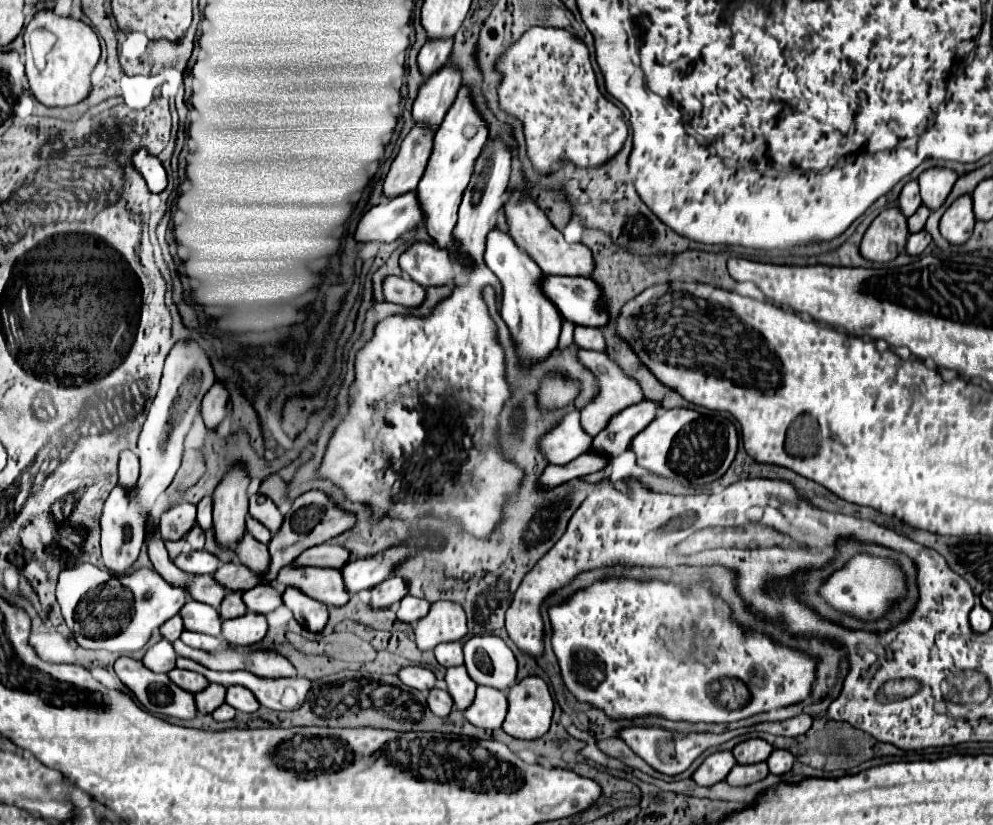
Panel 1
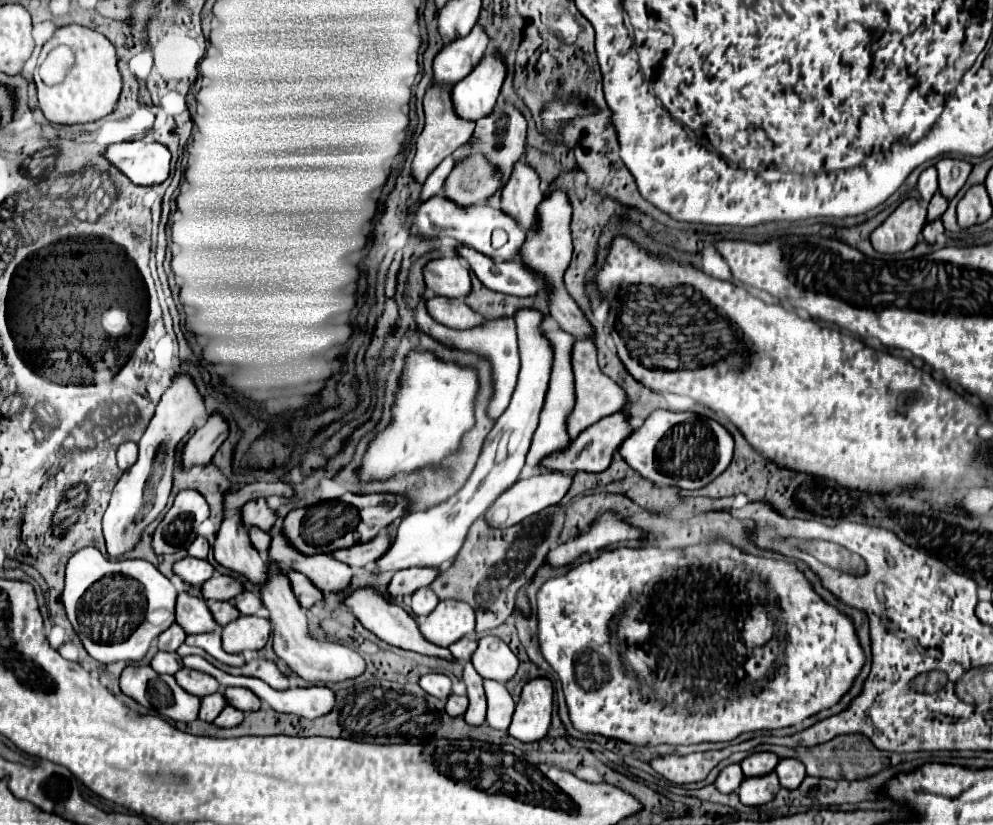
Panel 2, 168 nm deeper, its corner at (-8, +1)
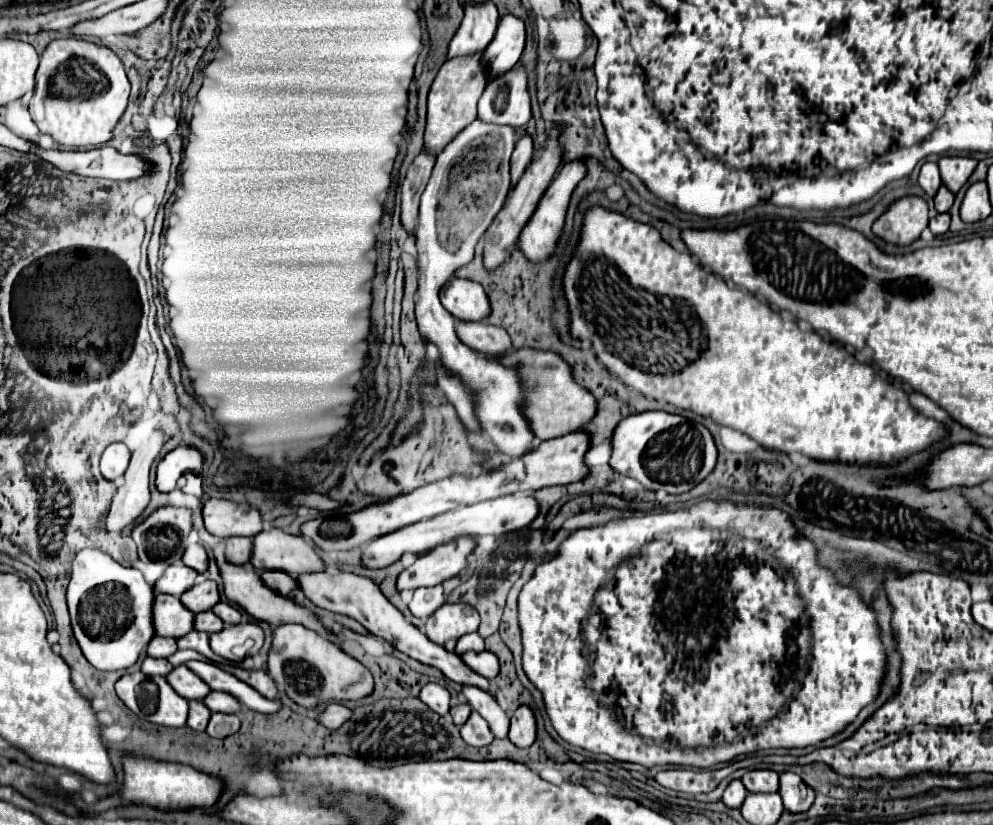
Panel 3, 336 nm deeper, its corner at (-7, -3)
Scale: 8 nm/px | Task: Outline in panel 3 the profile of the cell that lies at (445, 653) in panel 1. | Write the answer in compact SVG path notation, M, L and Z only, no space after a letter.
M467 633L457 641L455 653L463 655L465 651L483 651L483 649L485 649L485 645L483 645L483 639L479 637L479 633Z

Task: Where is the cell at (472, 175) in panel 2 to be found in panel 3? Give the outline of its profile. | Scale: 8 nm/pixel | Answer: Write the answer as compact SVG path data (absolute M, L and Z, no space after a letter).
M473 121L467 125L439 155L433 169L433 175L429 179L429 185L421 197L421 209L419 209L419 225L417 225L417 261L419 261L419 301L415 305L417 313L417 325L419 333L423 335L425 343L431 343L437 347L437 353L441 357L441 363L455 375L459 375L465 383L469 383L475 389L477 395L477 417L483 427L483 431L493 439L499 451L503 455L517 459L521 455L527 455L535 447L533 429L529 429L529 421L525 415L521 415L521 403L525 403L525 385L519 381L517 367L505 367L499 359L501 355L489 355L479 353L467 347L459 341L455 335L455 319L445 311L445 307L439 301L439 289L445 285L445 281L453 275L457 267L461 267L465 261L473 259L473 247L477 239L487 231L487 227L493 223L495 215L503 207L503 201L509 191L509 157L515 147L515 135L511 127L491 125L483 121Z

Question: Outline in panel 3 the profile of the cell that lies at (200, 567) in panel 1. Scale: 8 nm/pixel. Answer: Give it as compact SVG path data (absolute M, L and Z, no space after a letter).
M169 565L163 573L163 577L155 583L157 593L169 593L175 597L181 597L189 587L195 585L197 579L197 571L193 571L191 567L185 565Z

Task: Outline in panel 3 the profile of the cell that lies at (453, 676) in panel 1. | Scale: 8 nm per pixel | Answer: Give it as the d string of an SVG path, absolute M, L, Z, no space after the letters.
M471 711L467 723L461 727L461 737L465 739L465 743L473 745L473 747L485 747L489 745L489 741L493 741L493 733L487 727L485 719L481 715L477 715L475 711Z

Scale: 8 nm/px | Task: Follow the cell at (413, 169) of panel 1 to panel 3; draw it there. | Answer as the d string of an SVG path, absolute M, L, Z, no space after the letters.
M481 53L477 55L471 55L471 57L465 57L465 59L449 59L443 63L443 67L439 69L433 85L431 85L431 91L429 91L429 103L427 103L427 127L425 127L425 151L429 151L431 155L439 155L443 149L445 149L445 143L451 143L453 135L457 135L457 131L461 131L461 127L467 127L469 123L473 123L473 119L477 119L477 99L481 97L483 89L487 87L487 81L485 81L485 71L479 67L479 57Z

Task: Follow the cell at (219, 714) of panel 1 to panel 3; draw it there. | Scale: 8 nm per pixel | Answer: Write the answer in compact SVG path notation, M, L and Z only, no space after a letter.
M213 713L211 715L211 721L209 721L209 727L207 727L207 733L211 737L229 737L233 735L237 729L241 727L241 721L237 715L225 715L225 713Z

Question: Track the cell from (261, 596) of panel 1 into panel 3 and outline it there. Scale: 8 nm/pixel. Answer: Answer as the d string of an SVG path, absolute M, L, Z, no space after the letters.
M219 601L213 607L213 613L217 613L223 619L223 623L227 623L227 625L235 625L241 621L241 611L229 601Z

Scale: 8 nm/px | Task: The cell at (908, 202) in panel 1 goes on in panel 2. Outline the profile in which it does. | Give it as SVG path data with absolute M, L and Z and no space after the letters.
M928 167L928 169L924 169L920 173L918 191L920 191L924 203L928 203L932 199L932 195L938 191L938 173L936 173L936 167Z

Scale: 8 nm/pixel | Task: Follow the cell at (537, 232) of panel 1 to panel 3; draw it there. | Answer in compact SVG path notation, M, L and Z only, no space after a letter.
M523 135L511 155L511 189L519 183L519 177L529 169L531 157L533 157L533 139L529 135Z

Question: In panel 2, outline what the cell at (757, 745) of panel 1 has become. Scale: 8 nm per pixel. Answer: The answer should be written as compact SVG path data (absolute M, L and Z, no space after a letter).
M752 753L748 755L740 765L742 765L742 771L746 777L762 777L762 775L768 775L776 769L778 765L778 757L774 753Z

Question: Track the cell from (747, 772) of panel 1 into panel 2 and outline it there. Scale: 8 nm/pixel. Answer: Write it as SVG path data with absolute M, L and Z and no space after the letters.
M776 773L774 775L766 775L762 779L744 779L742 787L738 789L740 801L748 807L760 807L770 803L780 791L780 783Z

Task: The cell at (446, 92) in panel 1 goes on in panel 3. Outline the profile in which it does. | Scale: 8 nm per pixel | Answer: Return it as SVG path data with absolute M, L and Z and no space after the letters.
M487 1L481 5L467 5L465 17L461 21L461 27L457 29L455 37L449 43L447 59L453 57L469 57L473 53L481 53L491 43L495 29L499 23L497 7Z

